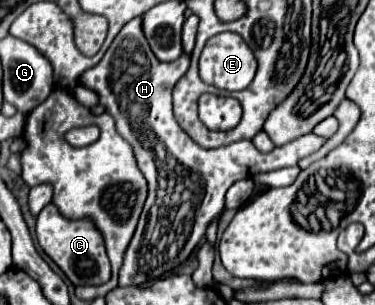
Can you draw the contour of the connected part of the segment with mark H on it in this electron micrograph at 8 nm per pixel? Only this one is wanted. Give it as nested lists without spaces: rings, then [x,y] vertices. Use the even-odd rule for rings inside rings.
[[[139,16],[121,28],[101,62],[79,76],[83,86],[99,92],[101,104],[115,118],[117,132],[133,146],[137,164],[149,182],[145,208],[119,270],[119,286],[141,286],[183,264],[205,238],[207,226],[223,212],[225,192],[231,184],[251,178],[257,172],[297,166],[301,158],[313,154],[327,142],[327,138],[311,132],[269,154],[261,154],[251,140],[213,150],[201,148],[173,118],[171,90],[187,68],[187,54],[171,64],[163,64],[155,58],[143,34],[143,16]]]

